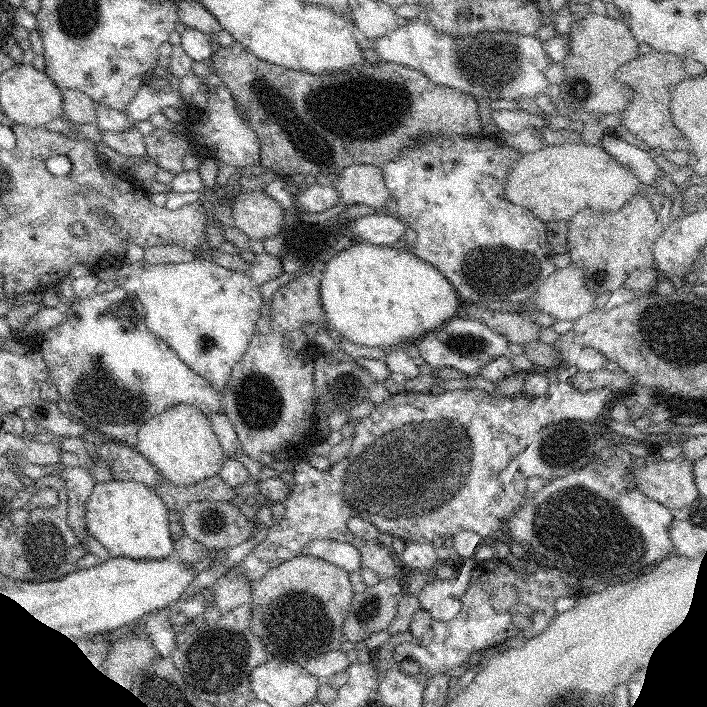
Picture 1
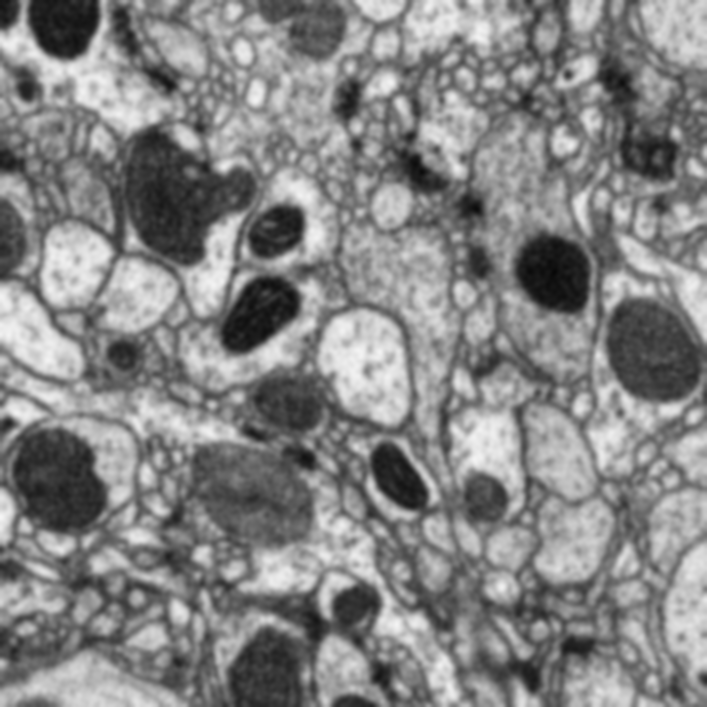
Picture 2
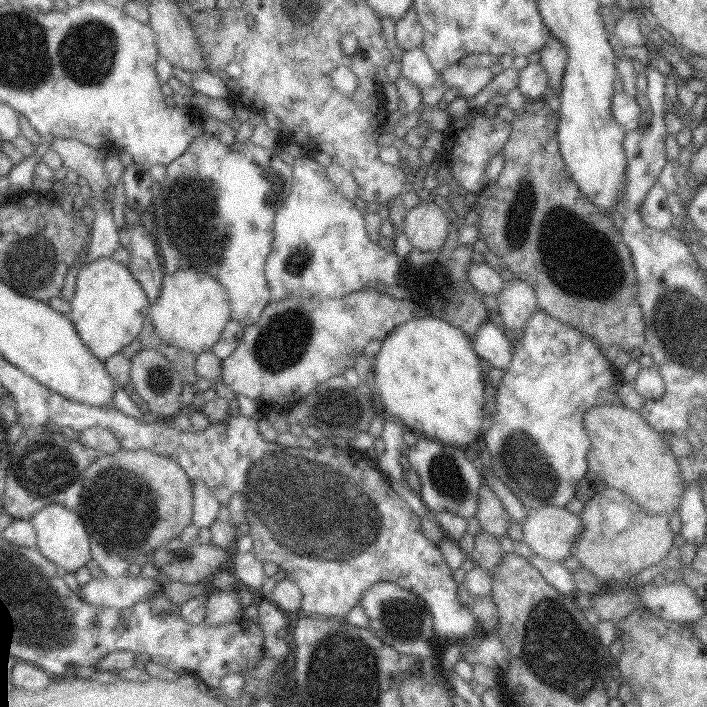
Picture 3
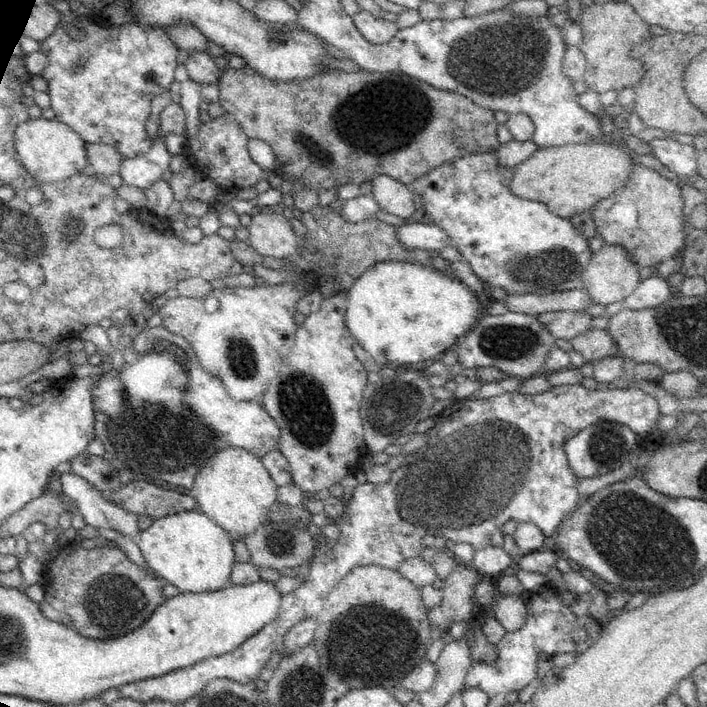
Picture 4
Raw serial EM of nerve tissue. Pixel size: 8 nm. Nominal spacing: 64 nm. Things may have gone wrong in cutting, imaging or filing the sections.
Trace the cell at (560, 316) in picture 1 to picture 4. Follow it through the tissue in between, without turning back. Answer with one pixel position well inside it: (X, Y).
(611, 275)

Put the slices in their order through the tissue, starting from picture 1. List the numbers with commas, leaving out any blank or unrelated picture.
1, 3, 4, 2

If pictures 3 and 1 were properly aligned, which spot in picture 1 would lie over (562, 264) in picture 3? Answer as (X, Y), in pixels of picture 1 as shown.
(364, 123)

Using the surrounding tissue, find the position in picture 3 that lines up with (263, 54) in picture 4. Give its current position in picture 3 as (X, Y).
(581, 125)

